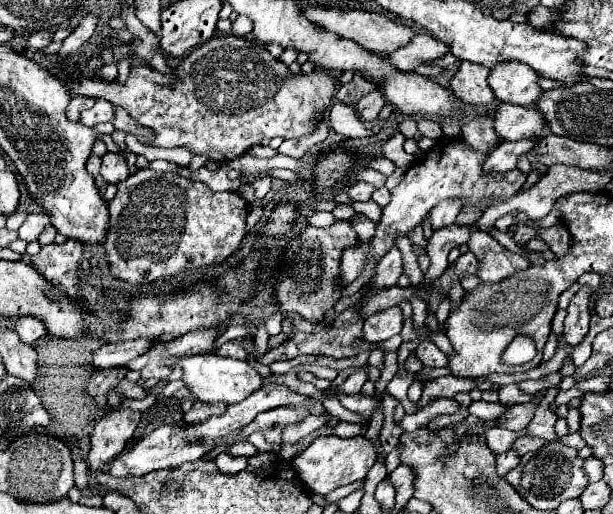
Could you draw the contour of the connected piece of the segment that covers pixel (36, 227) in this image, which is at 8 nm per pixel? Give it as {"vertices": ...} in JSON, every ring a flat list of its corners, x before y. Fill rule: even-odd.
{"vertices":[[45,212,43,214,29,214,27,220,23,222,23,226,19,228,19,238,27,240,27,242,33,242,49,226,51,226,51,216,49,214,45,214]]}

